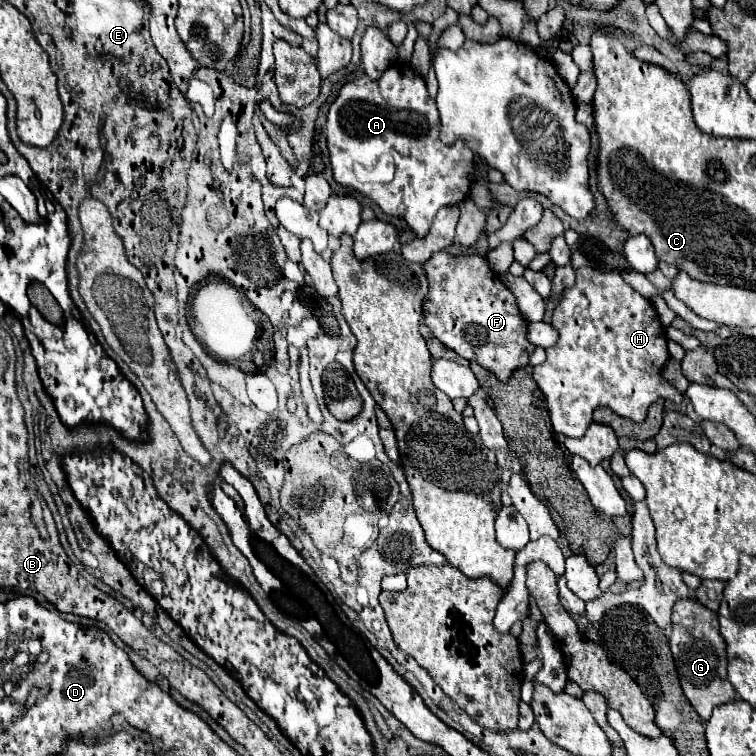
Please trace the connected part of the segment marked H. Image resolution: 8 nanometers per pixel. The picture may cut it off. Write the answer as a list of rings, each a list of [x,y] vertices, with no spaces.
[[[592,268],[576,270],[576,284],[566,288],[562,300],[558,302],[552,326],[558,328],[558,342],[546,348],[546,362],[534,366],[534,380],[546,396],[550,420],[554,432],[562,432],[564,436],[580,438],[584,436],[588,424],[592,422],[592,412],[598,406],[608,406],[616,414],[630,418],[634,422],[642,422],[648,406],[658,398],[668,398],[672,402],[680,402],[682,394],[668,382],[664,382],[660,370],[668,360],[666,350],[666,334],[658,320],[658,314],[652,302],[640,296],[630,284],[622,280],[616,272],[600,272]]]

